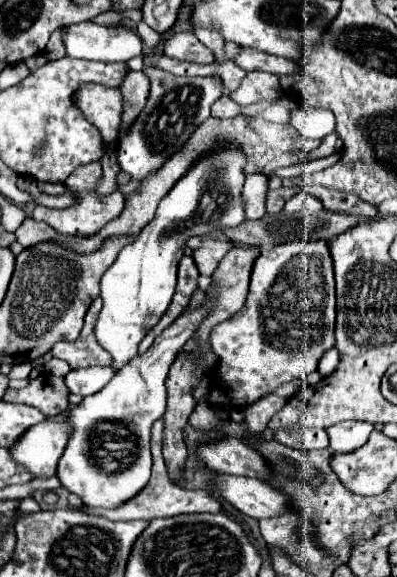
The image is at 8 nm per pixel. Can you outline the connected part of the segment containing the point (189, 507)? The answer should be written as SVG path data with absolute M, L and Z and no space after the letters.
M159 419L157 423L153 423L153 429L151 429L153 475L151 475L151 481L147 483L147 487L139 495L135 495L135 499L127 501L125 505L121 505L117 509L89 509L89 507L85 507L85 509L95 515L103 515L103 517L115 519L115 521L137 521L137 519L149 521L149 519L157 519L157 517L175 517L181 513L217 513L221 509L221 503L207 489L183 489L169 479L167 467L165 467L163 455L161 455L161 437L163 437L163 421Z

